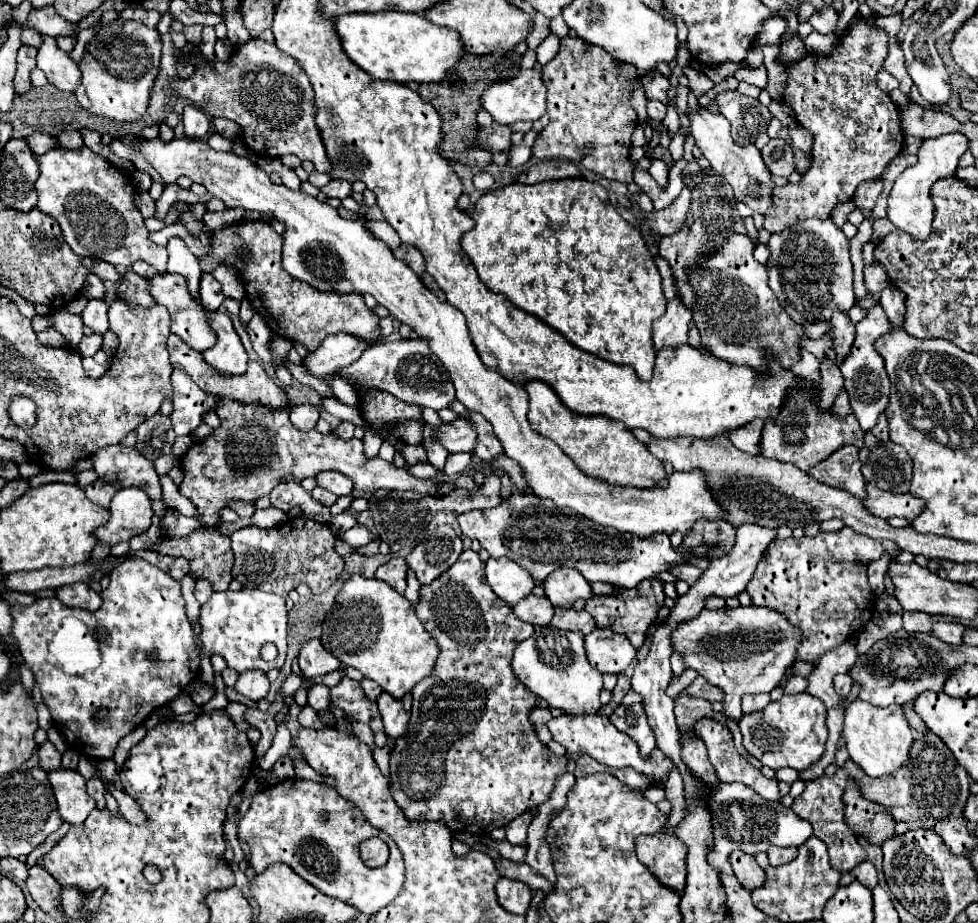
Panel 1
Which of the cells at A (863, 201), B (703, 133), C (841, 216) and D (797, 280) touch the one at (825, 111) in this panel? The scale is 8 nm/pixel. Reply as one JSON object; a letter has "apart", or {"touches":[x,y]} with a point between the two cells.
{"A":{"touches":[860,183]},"B":{"touches":[771,200]},"C":{"touches":[838,204]},"D":{"touches":[800,220]}}

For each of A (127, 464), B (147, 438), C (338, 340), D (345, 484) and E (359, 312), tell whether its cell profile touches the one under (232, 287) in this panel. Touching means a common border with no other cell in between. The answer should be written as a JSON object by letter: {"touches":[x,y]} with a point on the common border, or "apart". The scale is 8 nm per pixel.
{"A":"apart","B":"apart","C":"apart","D":"apart","E":{"touches":[237,273]}}

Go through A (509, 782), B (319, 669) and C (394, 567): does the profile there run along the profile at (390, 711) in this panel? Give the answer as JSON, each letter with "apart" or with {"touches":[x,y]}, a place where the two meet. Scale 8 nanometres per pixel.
{"A":{"touches":[408,719]},"B":"apart","C":"apart"}

